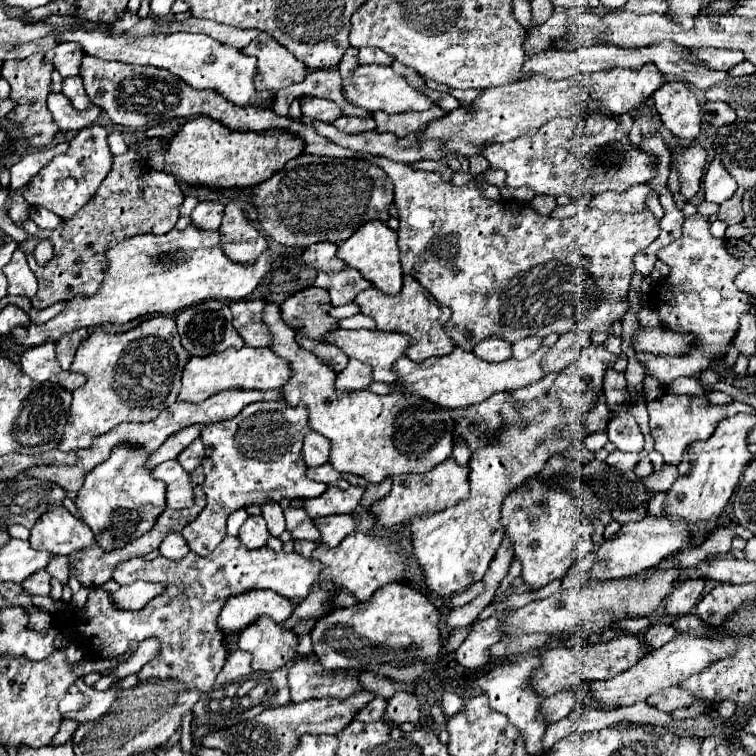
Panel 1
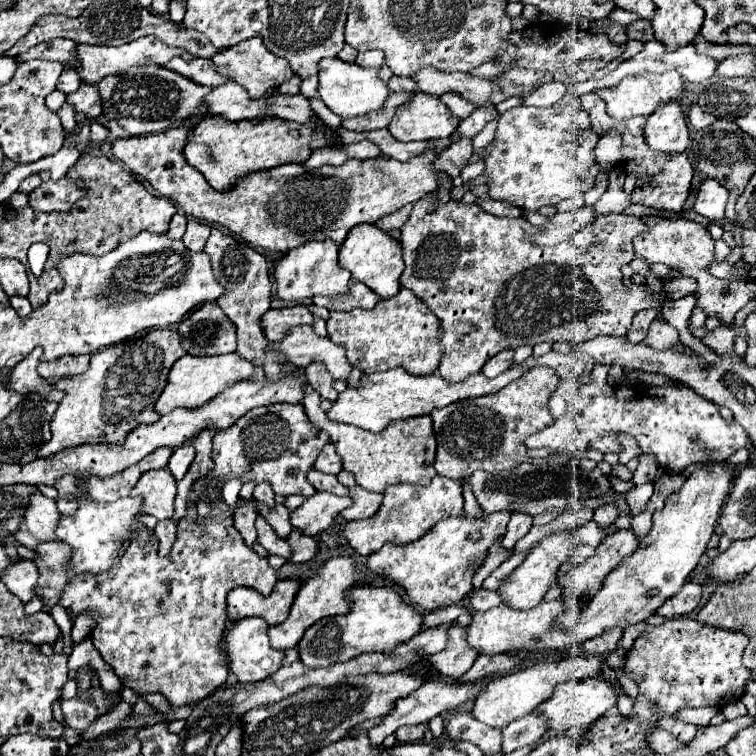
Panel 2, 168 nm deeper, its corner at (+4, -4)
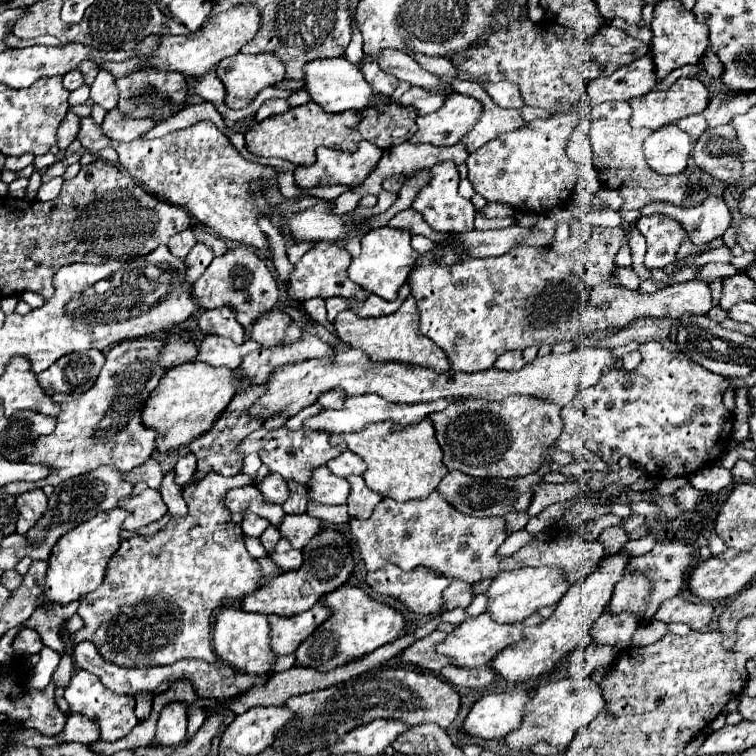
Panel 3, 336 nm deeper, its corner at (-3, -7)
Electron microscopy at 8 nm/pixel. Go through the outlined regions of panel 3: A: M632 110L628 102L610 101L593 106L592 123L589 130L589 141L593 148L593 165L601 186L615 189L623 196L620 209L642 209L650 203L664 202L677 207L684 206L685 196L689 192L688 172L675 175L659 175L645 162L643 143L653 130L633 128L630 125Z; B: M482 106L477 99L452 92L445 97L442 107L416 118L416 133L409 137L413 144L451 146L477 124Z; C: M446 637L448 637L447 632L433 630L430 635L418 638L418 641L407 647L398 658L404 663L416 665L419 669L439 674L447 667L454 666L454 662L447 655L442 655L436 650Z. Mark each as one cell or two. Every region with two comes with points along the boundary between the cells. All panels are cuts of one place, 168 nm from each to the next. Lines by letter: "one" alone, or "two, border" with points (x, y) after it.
A: one
B: one
C: one

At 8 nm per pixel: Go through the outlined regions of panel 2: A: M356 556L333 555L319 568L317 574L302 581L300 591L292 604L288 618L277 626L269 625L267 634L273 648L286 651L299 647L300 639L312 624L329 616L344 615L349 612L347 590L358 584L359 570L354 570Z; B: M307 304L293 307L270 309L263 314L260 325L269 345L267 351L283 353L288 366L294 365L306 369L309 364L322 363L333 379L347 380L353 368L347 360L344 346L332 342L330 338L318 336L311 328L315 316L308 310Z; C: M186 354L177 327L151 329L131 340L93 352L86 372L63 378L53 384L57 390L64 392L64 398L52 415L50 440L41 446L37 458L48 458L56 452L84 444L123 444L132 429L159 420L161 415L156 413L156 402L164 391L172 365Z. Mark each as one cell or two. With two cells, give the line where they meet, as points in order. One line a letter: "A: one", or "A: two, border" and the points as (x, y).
A: one
B: two, border (310, 325), (294, 326), (281, 339), (269, 343)
C: one

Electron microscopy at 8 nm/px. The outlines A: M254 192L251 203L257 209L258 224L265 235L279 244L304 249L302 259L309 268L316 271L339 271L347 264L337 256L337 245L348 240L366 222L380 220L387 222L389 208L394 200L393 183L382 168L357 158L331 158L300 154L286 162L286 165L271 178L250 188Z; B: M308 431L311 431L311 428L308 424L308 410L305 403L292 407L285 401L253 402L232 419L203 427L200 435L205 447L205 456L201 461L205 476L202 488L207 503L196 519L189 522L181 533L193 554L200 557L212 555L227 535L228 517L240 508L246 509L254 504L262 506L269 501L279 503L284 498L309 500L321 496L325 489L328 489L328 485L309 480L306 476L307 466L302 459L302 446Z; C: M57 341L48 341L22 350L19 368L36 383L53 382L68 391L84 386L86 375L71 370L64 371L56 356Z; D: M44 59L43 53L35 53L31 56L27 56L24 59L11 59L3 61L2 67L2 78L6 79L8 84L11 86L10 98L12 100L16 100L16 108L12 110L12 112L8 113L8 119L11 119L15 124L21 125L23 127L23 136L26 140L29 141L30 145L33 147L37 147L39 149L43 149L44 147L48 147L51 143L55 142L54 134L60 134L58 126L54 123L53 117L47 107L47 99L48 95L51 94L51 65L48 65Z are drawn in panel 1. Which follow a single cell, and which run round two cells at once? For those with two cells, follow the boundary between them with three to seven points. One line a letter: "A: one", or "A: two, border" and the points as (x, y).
A: two, border (336, 245), (332, 241), (325, 240), (312, 243), (304, 249)
B: one
C: one
D: one

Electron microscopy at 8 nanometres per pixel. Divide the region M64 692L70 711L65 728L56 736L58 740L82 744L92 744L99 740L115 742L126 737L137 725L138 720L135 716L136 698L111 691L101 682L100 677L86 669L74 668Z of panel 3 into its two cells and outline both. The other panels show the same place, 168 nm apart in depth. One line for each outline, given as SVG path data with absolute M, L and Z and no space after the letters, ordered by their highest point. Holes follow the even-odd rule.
M74 668L64 692L65 700L69 705L69 712L87 716L97 723L101 731L100 740L102 741L115 742L123 739L137 725L138 720L135 716L136 698L111 691L101 682L100 677L86 669Z
M68 713L65 728L56 736L63 742L92 744L100 740L100 728L92 719L79 713Z

